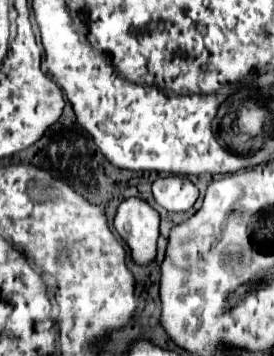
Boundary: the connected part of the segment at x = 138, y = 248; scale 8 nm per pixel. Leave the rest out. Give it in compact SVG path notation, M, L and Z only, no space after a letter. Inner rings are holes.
M130 197L120 203L114 217L114 229L130 249L136 265L146 267L156 259L156 241L160 235L160 217L146 201Z

